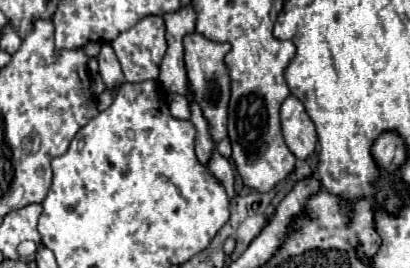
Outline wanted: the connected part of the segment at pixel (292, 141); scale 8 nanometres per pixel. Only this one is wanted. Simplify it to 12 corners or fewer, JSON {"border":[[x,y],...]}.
{"border":[[289,96],[281,106],[283,138],[299,160],[317,146],[303,104]]}

